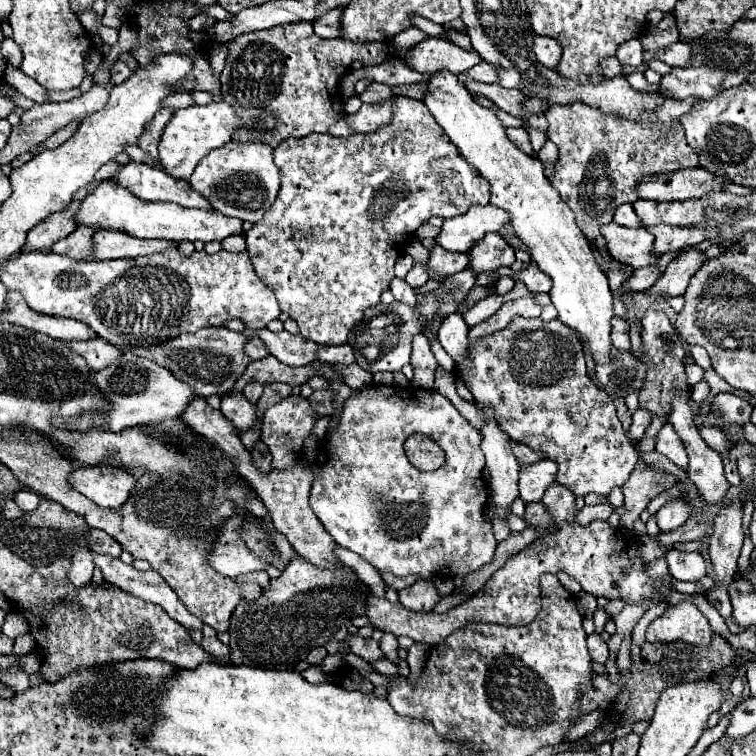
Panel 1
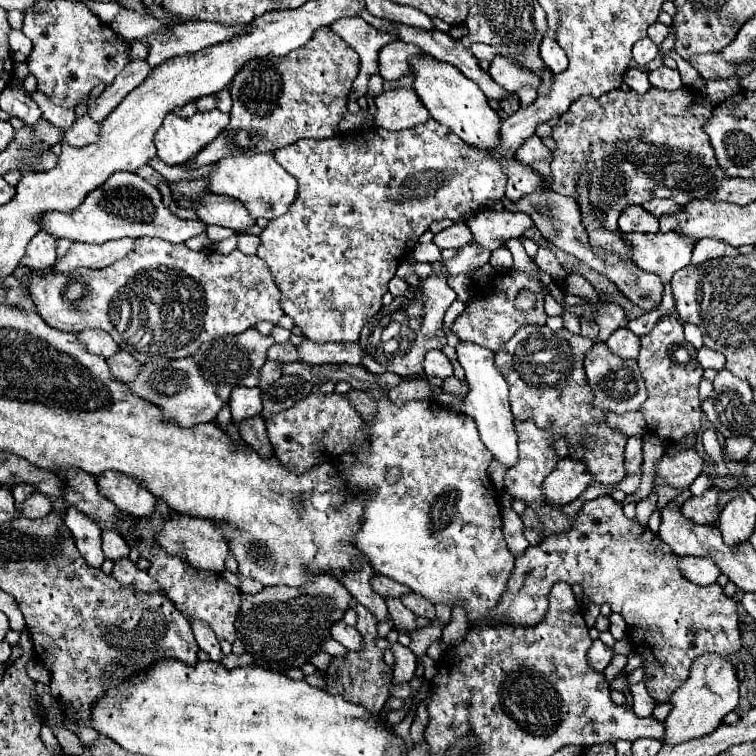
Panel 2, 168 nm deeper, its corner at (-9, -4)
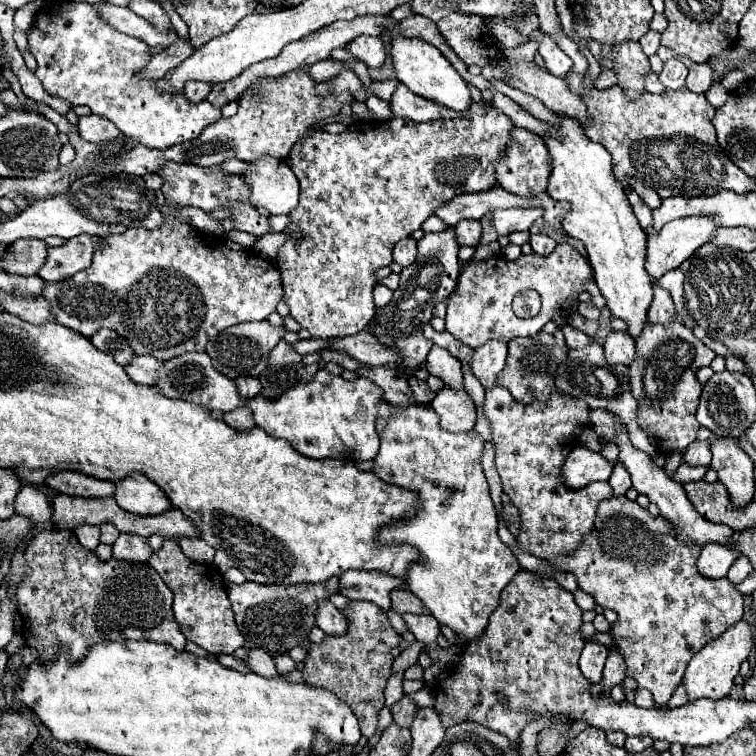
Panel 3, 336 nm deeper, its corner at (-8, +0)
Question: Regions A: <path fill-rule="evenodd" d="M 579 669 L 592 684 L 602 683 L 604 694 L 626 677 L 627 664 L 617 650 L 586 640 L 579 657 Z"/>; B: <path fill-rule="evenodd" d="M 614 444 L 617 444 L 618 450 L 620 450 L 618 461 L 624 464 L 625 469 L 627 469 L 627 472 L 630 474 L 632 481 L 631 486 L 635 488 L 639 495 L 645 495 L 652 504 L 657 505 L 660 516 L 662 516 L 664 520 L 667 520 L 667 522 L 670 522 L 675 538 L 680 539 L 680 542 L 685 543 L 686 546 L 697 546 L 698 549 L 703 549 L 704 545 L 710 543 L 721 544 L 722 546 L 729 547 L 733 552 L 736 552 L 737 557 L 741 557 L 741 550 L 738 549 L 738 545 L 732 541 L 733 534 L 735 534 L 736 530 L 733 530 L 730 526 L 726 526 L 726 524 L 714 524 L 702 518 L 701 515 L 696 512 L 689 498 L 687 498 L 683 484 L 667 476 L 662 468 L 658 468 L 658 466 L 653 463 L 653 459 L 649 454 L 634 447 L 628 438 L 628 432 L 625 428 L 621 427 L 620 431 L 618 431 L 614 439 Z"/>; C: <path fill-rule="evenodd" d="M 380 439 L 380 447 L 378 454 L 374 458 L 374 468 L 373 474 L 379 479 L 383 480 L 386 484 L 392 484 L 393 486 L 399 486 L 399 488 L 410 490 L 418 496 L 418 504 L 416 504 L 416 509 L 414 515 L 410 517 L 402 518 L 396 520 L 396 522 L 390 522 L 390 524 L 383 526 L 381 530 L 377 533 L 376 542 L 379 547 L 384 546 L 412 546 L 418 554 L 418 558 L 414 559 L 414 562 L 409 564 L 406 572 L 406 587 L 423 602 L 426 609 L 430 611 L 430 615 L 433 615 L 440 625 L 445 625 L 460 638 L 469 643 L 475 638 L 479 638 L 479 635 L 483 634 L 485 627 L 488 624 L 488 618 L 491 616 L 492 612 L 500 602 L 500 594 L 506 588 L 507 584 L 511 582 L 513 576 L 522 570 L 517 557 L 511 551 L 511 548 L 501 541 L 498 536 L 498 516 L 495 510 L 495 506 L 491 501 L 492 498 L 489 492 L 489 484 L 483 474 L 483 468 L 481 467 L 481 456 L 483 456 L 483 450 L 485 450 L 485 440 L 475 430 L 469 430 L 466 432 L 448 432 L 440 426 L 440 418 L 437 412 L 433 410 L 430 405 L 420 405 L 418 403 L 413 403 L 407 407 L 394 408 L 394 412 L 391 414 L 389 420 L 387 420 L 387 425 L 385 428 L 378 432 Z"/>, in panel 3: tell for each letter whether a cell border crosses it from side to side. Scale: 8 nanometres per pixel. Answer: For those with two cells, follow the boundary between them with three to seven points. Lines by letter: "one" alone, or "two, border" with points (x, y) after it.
A: two, border (609, 648), (601, 673), (601, 682)
B: one
C: one

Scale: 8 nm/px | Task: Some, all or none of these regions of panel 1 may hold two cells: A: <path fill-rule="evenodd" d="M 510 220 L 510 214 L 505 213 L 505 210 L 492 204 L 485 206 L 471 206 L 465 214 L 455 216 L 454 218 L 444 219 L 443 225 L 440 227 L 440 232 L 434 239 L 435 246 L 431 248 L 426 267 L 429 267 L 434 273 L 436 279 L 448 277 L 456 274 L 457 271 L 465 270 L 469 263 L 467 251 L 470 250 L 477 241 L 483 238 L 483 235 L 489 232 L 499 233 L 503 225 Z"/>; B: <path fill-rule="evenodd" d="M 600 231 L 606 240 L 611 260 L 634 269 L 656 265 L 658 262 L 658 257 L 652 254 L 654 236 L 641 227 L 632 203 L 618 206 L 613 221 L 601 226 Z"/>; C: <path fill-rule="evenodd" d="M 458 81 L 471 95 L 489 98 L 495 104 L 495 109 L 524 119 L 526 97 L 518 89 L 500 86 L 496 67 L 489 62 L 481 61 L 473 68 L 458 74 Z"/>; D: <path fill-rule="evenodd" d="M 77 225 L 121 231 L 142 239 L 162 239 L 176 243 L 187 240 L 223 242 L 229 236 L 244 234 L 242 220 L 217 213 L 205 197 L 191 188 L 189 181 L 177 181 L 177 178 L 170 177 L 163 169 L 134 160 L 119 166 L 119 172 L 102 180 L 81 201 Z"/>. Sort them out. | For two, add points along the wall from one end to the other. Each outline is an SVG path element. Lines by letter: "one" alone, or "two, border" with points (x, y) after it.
A: two, border (436, 244), (449, 251), (465, 253)
B: two, border (613, 221), (619, 225), (640, 227)
C: two, border (497, 83), (468, 80), (463, 84)
D: two, border (107, 179), (127, 189), (134, 196), (144, 201), (168, 201), (187, 207), (211, 209)

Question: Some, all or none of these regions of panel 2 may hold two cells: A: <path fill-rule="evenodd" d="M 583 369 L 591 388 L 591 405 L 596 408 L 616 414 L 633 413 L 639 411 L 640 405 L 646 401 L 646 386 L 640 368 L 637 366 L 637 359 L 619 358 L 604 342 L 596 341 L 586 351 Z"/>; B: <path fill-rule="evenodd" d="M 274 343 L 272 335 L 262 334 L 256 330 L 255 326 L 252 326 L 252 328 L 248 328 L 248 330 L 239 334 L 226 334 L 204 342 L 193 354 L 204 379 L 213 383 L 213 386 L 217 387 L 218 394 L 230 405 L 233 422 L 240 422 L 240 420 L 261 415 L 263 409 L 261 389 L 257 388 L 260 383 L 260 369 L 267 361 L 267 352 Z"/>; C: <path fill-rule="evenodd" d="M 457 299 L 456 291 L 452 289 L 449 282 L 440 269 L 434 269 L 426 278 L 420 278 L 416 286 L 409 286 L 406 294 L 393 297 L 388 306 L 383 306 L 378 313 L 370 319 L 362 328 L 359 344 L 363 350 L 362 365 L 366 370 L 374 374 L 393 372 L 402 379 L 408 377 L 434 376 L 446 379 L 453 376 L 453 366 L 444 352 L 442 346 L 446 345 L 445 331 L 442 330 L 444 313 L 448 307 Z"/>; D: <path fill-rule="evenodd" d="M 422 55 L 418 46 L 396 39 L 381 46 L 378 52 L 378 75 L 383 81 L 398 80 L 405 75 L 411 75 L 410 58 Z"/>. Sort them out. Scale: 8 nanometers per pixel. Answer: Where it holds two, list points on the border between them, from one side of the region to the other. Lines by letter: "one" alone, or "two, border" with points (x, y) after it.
A: one
B: two, border (256, 387), (238, 386), (229, 394), (228, 401)
C: two, border (440, 349), (430, 349), (424, 355), (422, 367), (426, 375)
D: one

